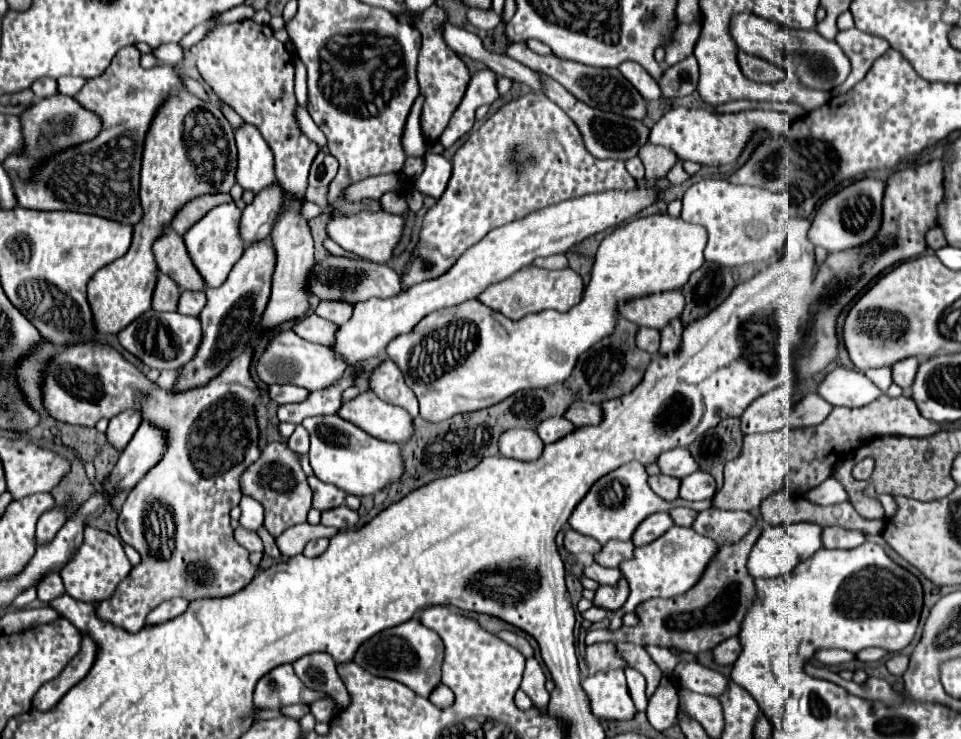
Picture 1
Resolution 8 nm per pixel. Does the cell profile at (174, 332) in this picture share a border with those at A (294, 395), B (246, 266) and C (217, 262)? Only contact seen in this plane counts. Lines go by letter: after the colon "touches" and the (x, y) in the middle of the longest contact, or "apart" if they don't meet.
A: apart
B: touches (198, 344)
C: apart

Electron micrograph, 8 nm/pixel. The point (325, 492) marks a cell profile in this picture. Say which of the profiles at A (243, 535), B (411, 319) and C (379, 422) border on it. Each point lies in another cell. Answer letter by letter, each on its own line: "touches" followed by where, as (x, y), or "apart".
A: apart
B: apart
C: apart

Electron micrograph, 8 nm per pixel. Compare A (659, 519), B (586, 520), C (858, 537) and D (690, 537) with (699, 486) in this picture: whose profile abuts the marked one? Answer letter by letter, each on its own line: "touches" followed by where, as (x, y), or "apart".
A: apart
B: touches (687, 500)
C: apart
D: apart

